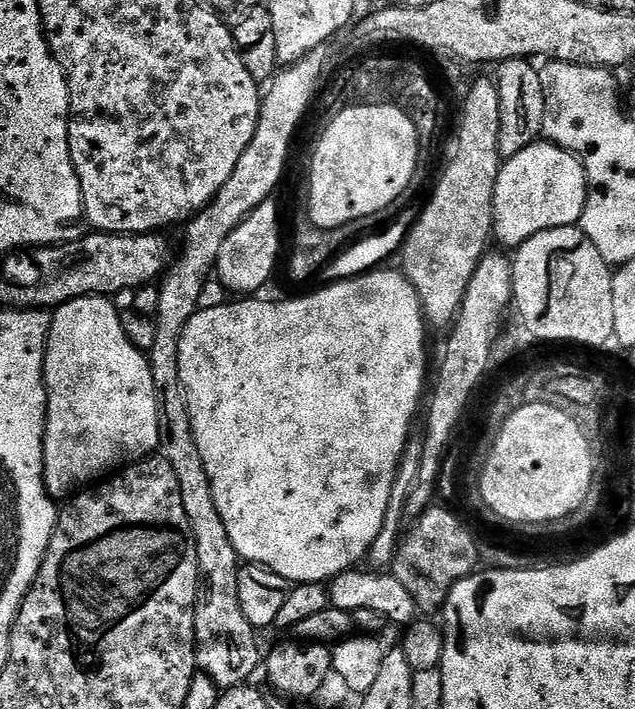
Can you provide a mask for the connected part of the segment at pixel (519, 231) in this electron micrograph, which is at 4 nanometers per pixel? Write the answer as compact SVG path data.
M537 142L507 157L500 165L492 199L495 243L505 244L500 246L515 250L542 230L579 225L587 193L588 179L580 160L556 144Z

